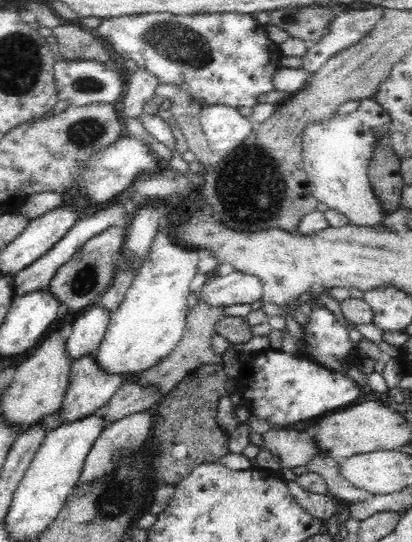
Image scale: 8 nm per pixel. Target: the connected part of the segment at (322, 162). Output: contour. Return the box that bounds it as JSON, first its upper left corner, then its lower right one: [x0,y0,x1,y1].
[302,97,389,227]

